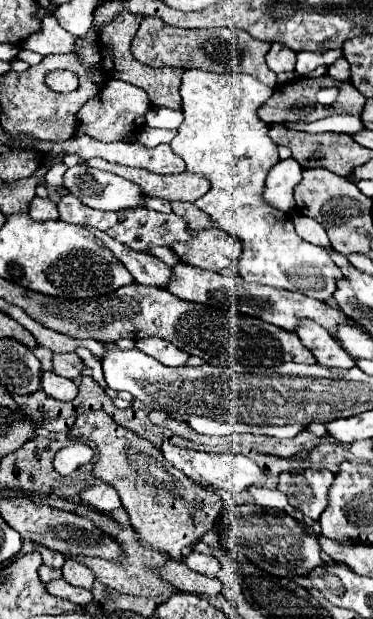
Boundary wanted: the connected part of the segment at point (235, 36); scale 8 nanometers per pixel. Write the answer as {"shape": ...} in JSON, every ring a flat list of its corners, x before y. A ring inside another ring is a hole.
{"shape":[[145,16,133,42,131,54,139,62,153,68,181,68,183,70,198,69,207,72,243,72,255,76,259,82,267,86,275,86,277,76,267,68,265,54,269,52,269,42,255,40,251,34,239,28,209,28,209,30,183,30,161,22,157,16],[209,32,209,40,205,36]]}

